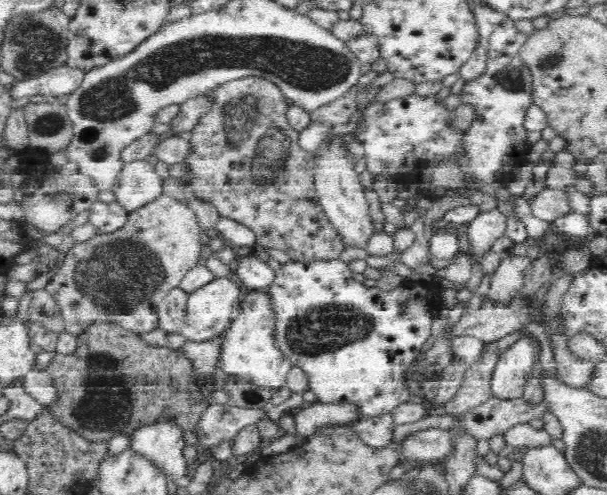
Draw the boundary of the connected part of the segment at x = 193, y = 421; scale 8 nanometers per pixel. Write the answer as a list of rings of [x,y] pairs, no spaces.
[[[91,324],[77,339],[78,344],[72,354],[56,354],[47,367],[57,397],[46,407],[46,413],[85,442],[107,444],[115,435],[125,435],[131,439],[139,428],[161,422],[175,424],[183,433],[193,431],[202,413],[211,405],[205,380],[201,379],[182,349],[151,347],[135,332],[115,324]]]

